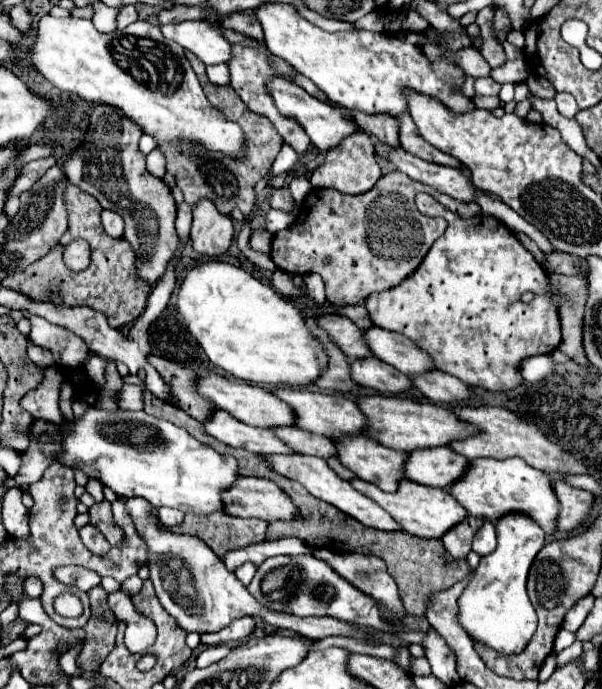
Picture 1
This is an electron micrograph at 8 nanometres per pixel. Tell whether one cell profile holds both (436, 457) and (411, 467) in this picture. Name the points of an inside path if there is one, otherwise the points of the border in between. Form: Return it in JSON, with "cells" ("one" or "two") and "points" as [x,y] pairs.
{"cells":"one","points":[[423,461]]}

